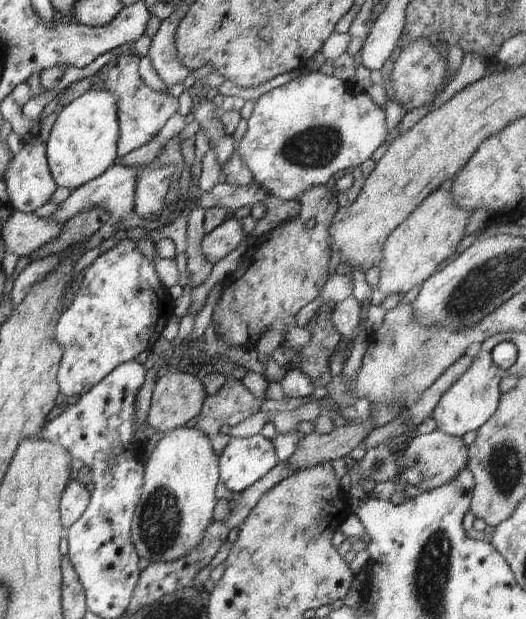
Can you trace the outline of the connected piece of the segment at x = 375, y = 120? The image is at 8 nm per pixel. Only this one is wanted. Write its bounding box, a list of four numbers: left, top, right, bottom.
[235,72,389,201]

